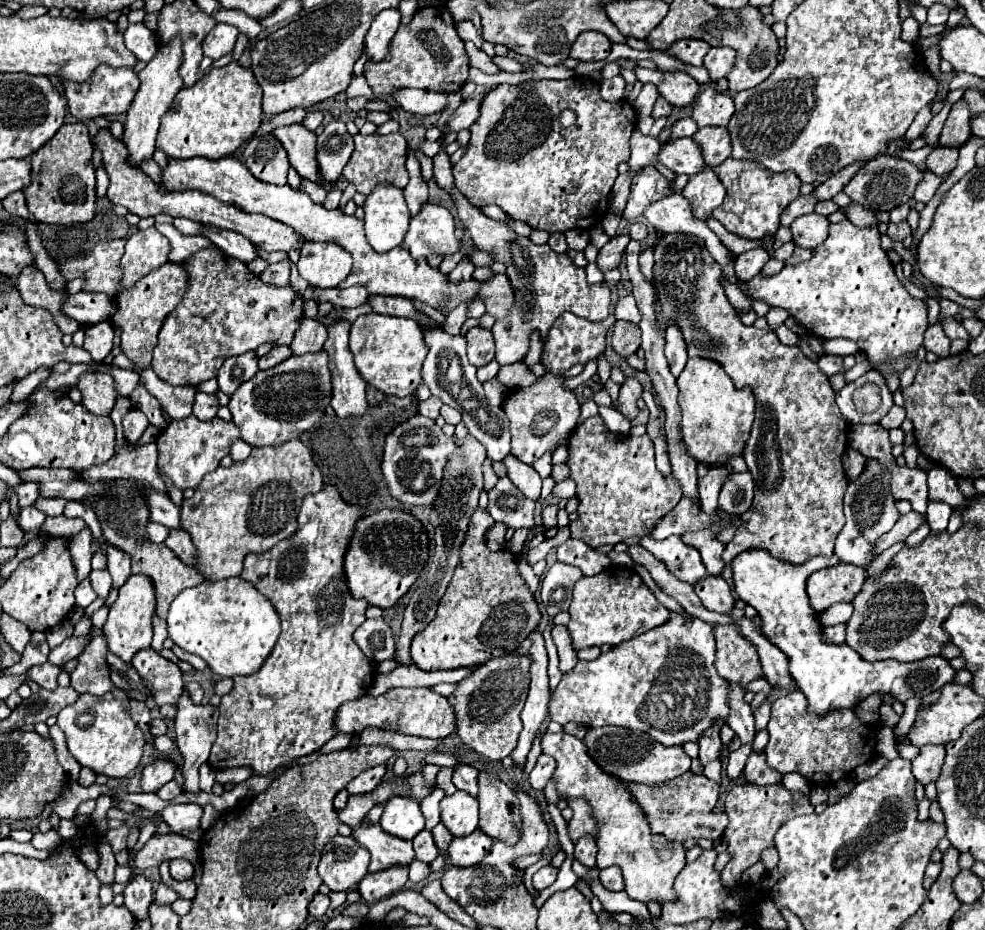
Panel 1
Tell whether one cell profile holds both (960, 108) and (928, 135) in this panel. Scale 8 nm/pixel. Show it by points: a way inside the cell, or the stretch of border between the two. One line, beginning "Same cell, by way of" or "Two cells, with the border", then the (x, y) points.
Two cells, with the border (936, 145), (940, 140), (942, 129), (944, 128), (946, 119), (948, 119), (948, 115), (950, 114), (952, 106)

